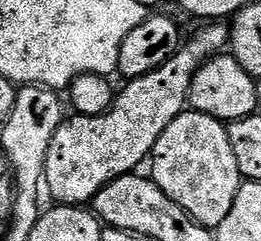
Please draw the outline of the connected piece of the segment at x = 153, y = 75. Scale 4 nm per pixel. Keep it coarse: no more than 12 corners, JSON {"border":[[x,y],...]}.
{"border":[[205,26],[106,113],[62,120],[44,180],[88,206],[186,112],[193,76],[231,41]]}

